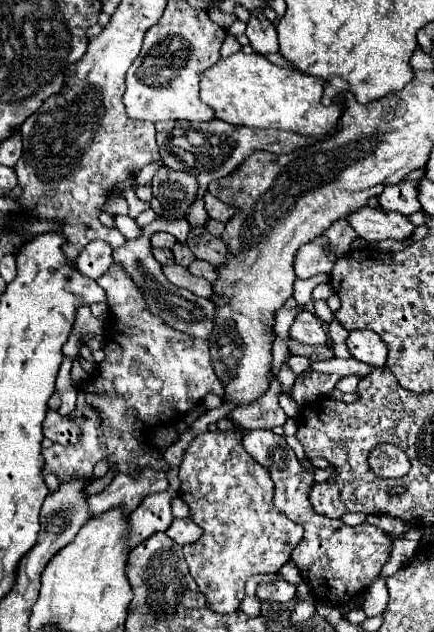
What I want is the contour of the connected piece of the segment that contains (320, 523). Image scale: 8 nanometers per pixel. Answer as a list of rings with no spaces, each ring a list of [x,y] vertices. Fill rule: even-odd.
[[[267,429],[247,431],[243,437],[243,447],[259,465],[263,465],[271,473],[271,479],[275,481],[275,507],[305,529],[303,539],[293,549],[289,563],[299,569],[305,585],[315,595],[315,599],[343,607],[345,603],[365,595],[369,585],[381,575],[381,569],[389,559],[393,547],[389,535],[371,523],[349,527],[341,519],[329,519],[315,513],[313,505],[309,503],[313,475],[307,473],[297,461],[285,437],[279,437]],[[279,463],[285,463],[285,467],[279,469]]]

